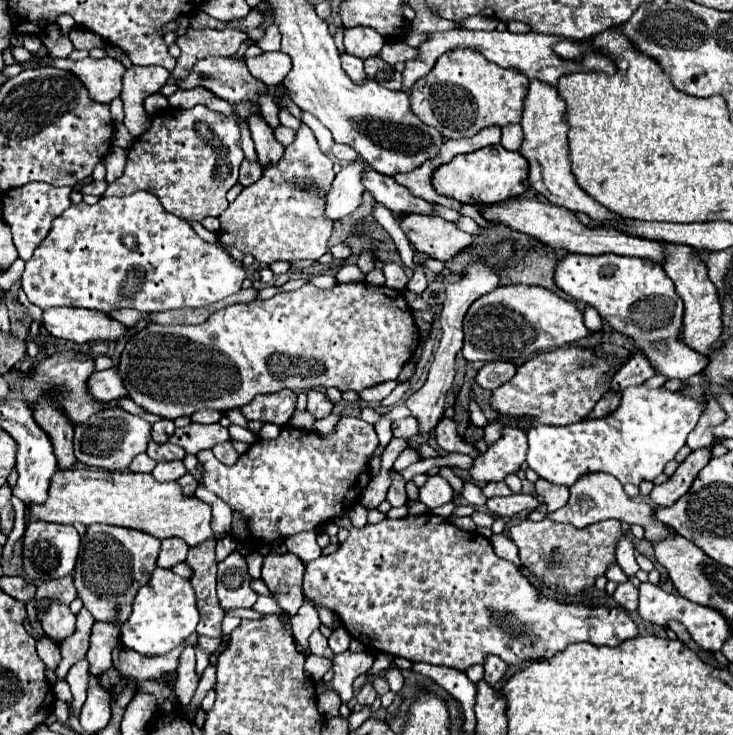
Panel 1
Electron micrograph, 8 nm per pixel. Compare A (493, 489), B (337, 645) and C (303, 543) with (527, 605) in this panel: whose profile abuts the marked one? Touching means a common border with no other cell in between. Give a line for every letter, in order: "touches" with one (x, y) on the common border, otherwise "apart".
A: apart
B: touches (346, 630)
C: touches (313, 559)

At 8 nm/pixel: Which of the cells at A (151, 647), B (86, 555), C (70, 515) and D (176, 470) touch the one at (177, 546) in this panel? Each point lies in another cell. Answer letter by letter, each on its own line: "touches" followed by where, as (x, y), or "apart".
A: touches (164, 567)
B: touches (158, 553)
C: touches (177, 537)
D: apart

